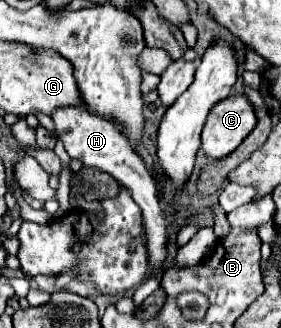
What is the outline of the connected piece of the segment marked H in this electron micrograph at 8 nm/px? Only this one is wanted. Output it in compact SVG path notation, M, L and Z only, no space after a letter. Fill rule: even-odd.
M78 106L58 108L52 114L52 120L56 124L56 132L62 138L70 158L78 158L84 162L84 166L94 166L94 168L100 168L100 170L112 174L122 186L126 186L132 192L134 202L140 206L140 210L144 214L152 270L154 270L154 274L160 274L162 272L160 266L166 258L166 230L168 230L170 222L166 220L166 216L160 208L160 198L156 194L154 178L146 170L142 158L130 148L128 140L122 136L122 132L116 128L114 122L110 122L108 118L98 116L98 114L90 114L86 108L78 108Z

